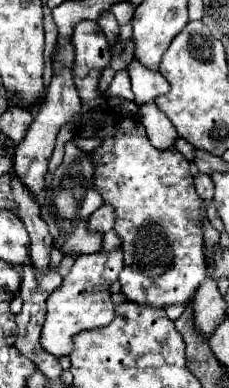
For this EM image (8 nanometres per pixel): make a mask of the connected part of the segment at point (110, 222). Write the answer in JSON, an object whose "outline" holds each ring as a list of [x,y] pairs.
{"outline":[[[100,206],[86,222],[86,228],[90,232],[98,232],[98,234],[106,234],[114,228],[114,214],[112,214],[112,206]]]}

